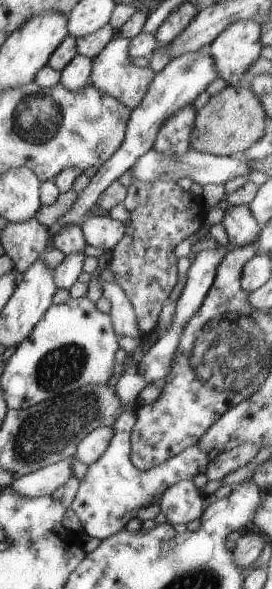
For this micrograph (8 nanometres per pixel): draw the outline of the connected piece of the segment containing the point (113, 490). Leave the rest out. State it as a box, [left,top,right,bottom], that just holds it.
[67,407,208,541]

